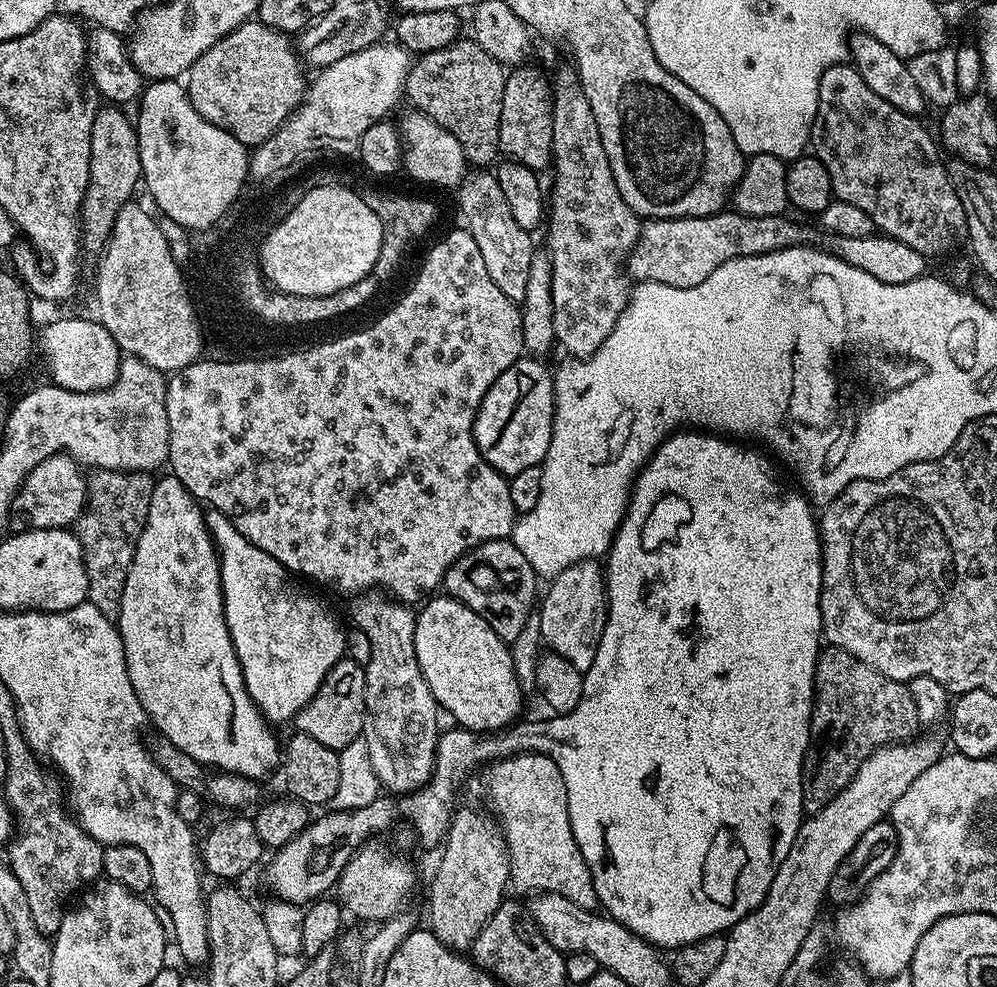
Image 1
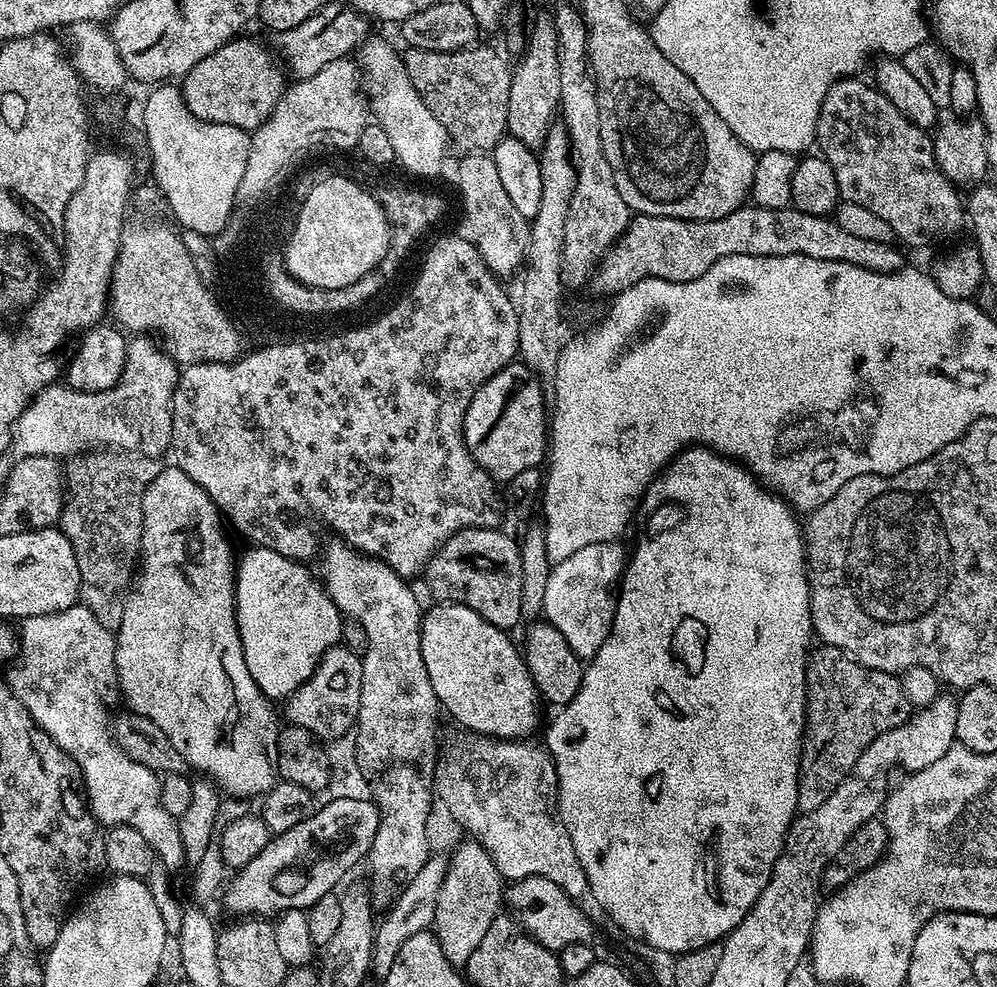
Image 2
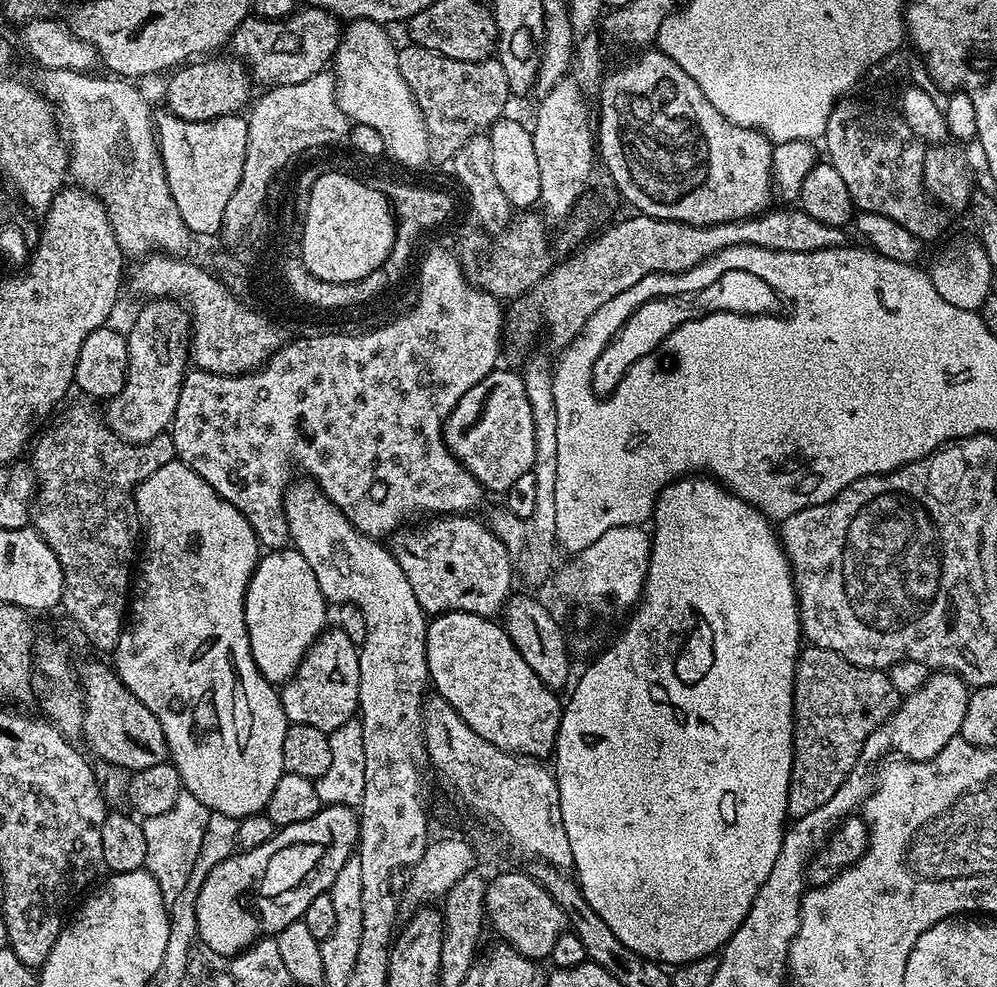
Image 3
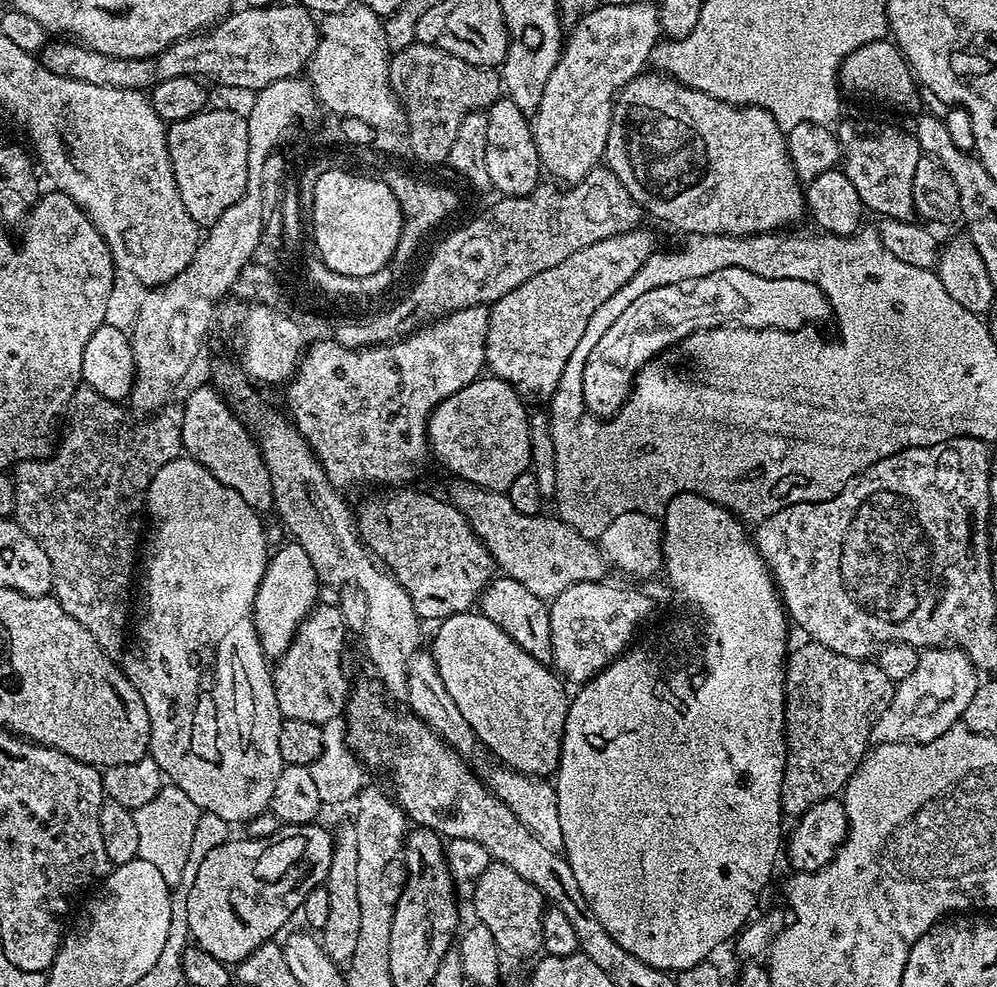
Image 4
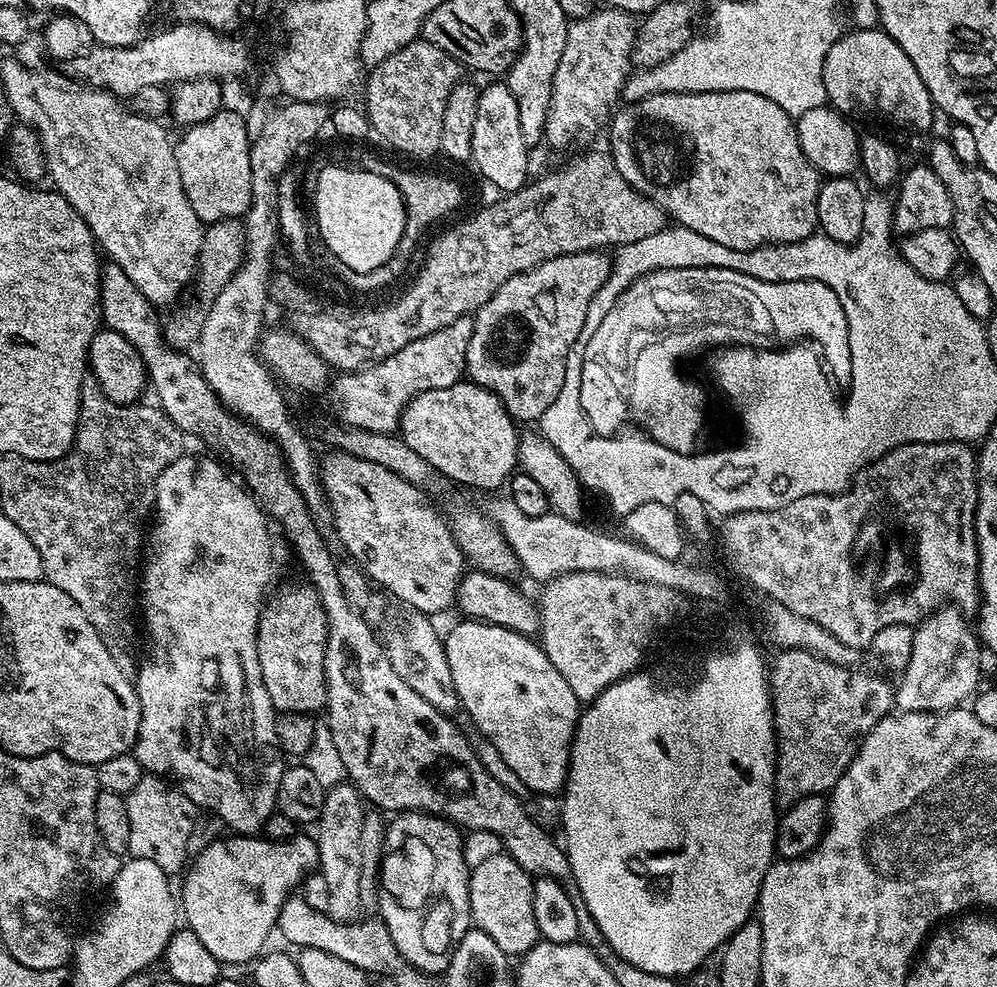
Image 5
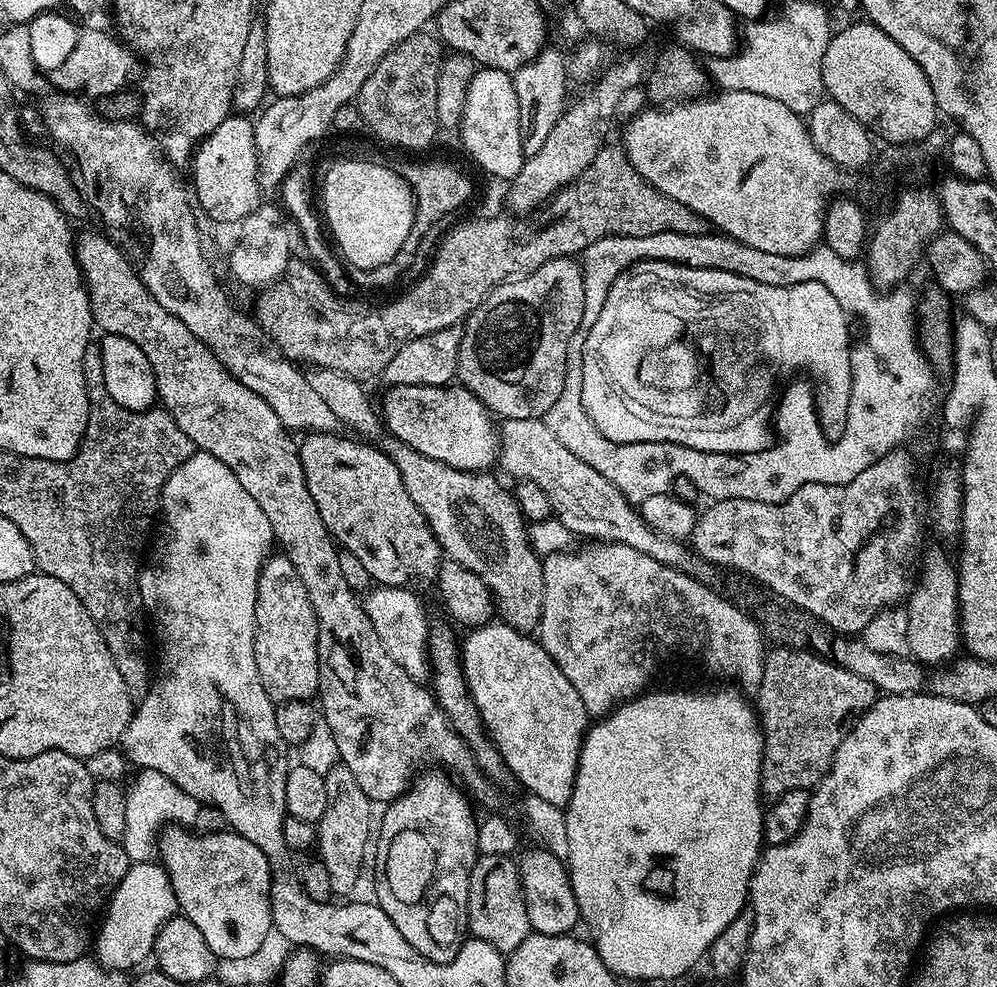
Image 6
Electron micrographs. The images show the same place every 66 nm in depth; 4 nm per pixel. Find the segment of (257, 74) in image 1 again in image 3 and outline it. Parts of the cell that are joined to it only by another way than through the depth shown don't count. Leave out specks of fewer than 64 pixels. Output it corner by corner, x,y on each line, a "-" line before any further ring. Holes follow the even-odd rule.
219,56
185,63
167,77
168,85
164,88
164,100
168,103
167,111
183,120
202,122
219,116
235,116
249,107
253,99
254,81
248,69
244,67
243,60
239,58
227,60
226,57

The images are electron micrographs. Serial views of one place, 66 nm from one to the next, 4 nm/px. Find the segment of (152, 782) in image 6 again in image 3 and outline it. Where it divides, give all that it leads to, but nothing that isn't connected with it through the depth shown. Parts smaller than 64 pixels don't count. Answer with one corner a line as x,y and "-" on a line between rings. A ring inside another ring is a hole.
181,791
178,801
164,814
143,819
143,833
146,836
147,862
145,869
158,882
165,903
172,905
193,872
194,862
202,848
203,835
209,822
210,810
189,792

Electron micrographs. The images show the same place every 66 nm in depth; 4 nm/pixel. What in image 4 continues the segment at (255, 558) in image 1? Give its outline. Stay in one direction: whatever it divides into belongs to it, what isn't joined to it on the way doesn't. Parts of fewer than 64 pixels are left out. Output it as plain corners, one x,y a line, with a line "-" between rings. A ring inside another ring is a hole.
287,542
280,549
271,553
268,565
264,571
262,582
258,586
258,594
252,603
252,617
254,618
254,626
256,633
260,639
260,645
264,651
265,657
278,658
290,646
290,642
294,638
294,634
298,630
298,626
305,620
316,607
318,597
316,595
322,591
320,578
314,570
314,562
310,562
310,554
306,554
302,550
302,546
295,542

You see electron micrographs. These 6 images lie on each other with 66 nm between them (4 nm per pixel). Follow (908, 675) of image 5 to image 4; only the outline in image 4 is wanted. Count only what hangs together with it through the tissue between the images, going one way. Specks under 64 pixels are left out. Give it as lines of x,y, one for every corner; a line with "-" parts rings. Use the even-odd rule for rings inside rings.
941,646
923,649
910,676
895,685
890,706
880,712
878,722
872,727
871,743
925,744
938,738
963,717
966,706
970,706
970,698
974,698
977,683
978,669
961,648

